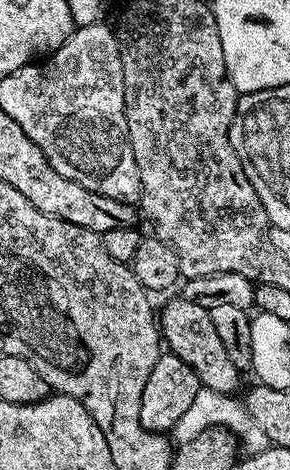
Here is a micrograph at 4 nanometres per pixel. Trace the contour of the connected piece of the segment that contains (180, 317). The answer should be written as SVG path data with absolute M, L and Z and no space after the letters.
M182 294L176 297L158 312L158 327L162 333L163 343L173 356L182 358L186 366L190 366L198 374L201 385L210 390L232 394L240 384L241 369L230 362L226 355L226 346L222 346L222 338L214 331L214 322L207 308L198 306L195 302L186 302Z

